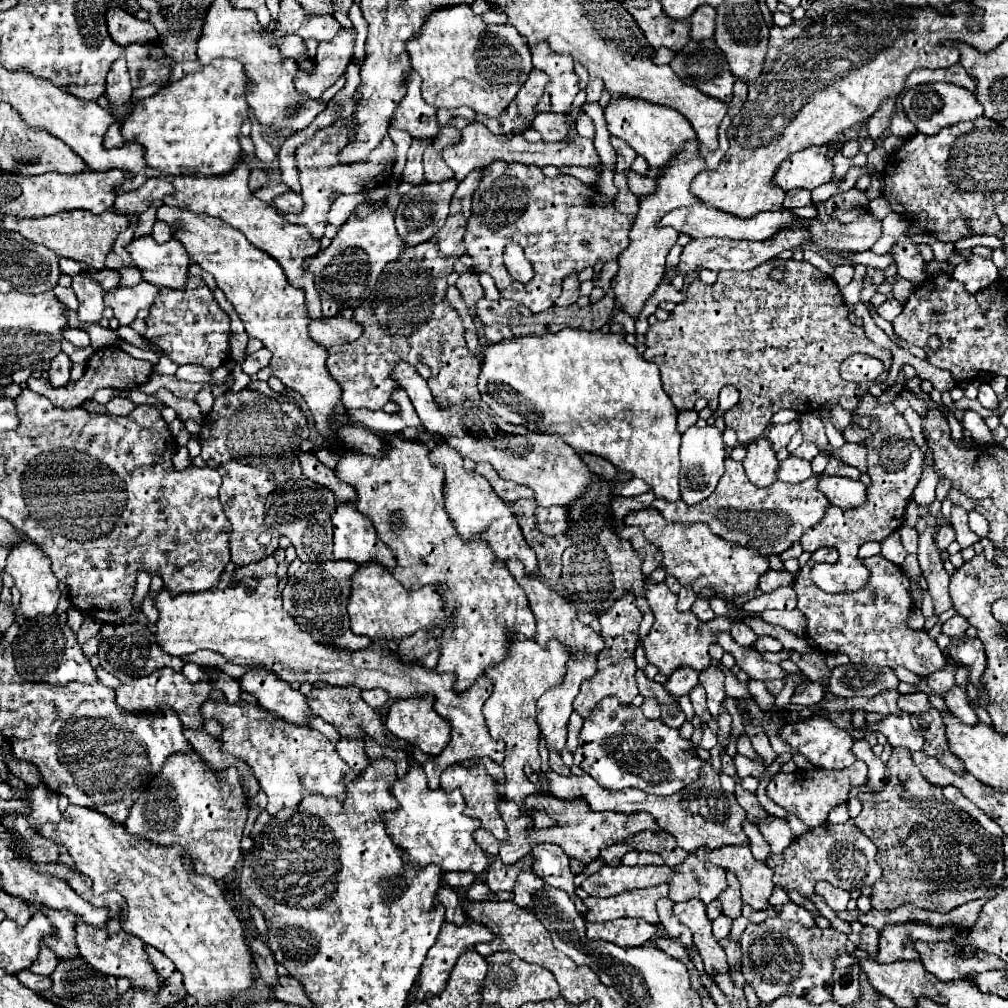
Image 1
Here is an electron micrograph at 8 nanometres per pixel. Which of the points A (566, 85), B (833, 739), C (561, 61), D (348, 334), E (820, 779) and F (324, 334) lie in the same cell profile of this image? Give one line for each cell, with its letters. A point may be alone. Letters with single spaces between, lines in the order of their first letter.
A C
B
D F
E

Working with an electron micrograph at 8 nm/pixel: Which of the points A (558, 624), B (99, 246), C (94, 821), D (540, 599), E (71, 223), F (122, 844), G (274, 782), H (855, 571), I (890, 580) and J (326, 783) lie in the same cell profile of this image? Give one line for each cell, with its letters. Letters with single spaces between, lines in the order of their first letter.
A D
B E
C F
G J
H
I

